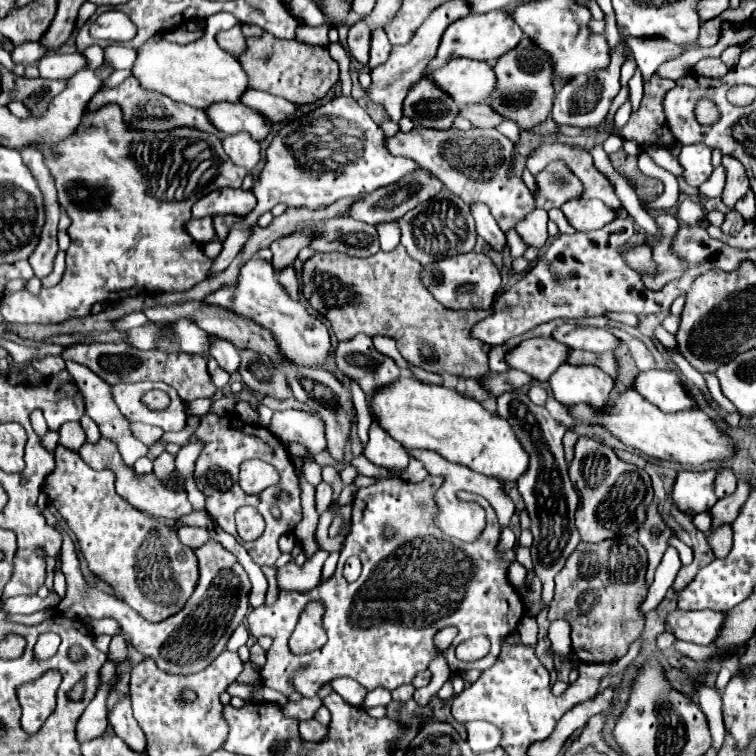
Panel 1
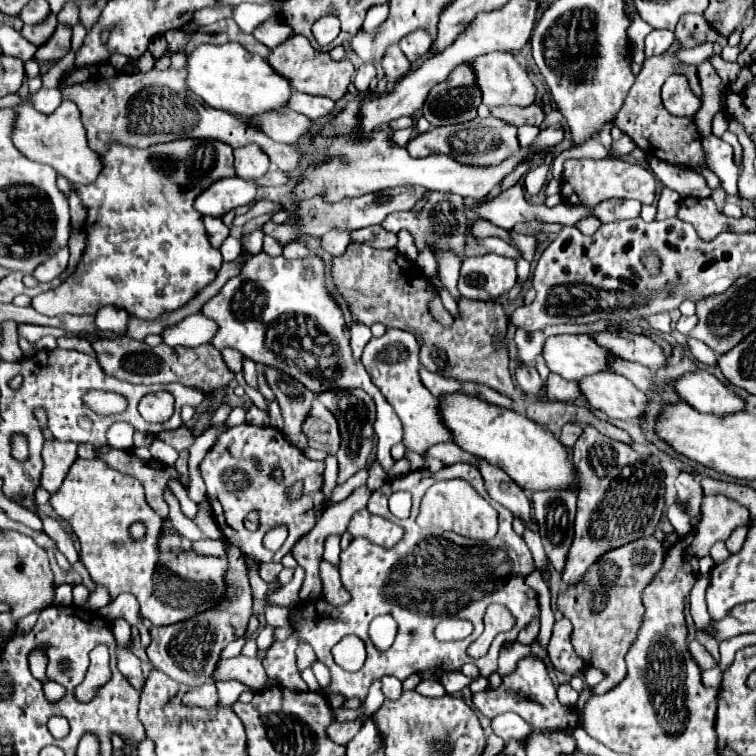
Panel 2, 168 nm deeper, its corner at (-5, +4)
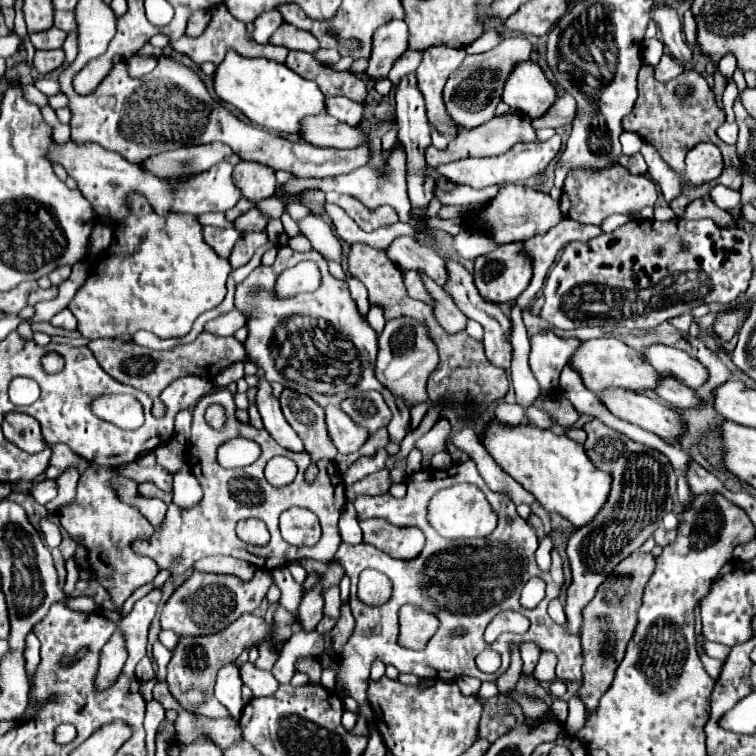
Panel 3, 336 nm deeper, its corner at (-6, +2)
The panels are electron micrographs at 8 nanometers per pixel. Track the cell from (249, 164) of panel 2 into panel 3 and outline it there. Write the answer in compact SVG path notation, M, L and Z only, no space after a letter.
M240 161L234 167L234 183L240 187L242 195L250 201L262 201L274 195L276 177L274 169L256 161Z

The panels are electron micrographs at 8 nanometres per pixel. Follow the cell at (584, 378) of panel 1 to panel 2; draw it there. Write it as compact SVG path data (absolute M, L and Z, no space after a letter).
M607 371L597 373L585 377L579 387L585 395L585 401L611 419L641 423L645 417L649 397L623 375Z

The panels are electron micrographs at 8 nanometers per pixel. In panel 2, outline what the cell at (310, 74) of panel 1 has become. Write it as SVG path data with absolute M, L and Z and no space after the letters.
M295 35L289 41L281 43L279 47L275 47L271 51L271 55L267 57L267 61L273 65L275 71L279 71L283 77L291 79L293 89L301 91L301 93L309 93L309 95L321 95L321 97L329 97L333 101L339 101L345 93L347 87L351 83L351 77L355 73L353 65L349 59L341 59L341 61L333 61L329 57L329 53L317 51L311 47L311 43L303 37L303 35Z

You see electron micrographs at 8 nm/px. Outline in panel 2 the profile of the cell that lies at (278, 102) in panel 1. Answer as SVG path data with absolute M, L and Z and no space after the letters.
M293 93L291 101L287 105L293 111L301 111L309 119L319 119L333 111L335 101L329 97L313 97L313 95L305 95L305 93Z

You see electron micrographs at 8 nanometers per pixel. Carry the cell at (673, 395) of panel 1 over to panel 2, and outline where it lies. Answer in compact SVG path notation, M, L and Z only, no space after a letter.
M707 371L687 373L675 383L677 393L697 411L713 415L729 415L745 409L745 401Z

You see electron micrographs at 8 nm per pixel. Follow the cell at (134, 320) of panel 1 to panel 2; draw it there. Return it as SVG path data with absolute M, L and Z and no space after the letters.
M197 313L197 315L189 315L179 325L165 329L163 341L169 347L177 347L177 345L199 347L203 343L209 343L215 333L217 333L217 323L209 317L205 317L203 313Z

